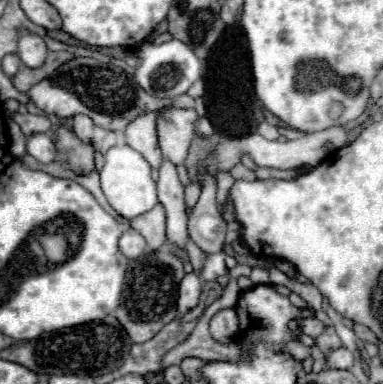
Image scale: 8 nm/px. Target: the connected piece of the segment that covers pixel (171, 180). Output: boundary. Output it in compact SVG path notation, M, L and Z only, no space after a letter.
M164 161L160 167L158 179L158 199L166 211L166 239L176 245L178 249L186 249L188 243L188 217L186 217L186 201L184 201L184 187L178 179L176 165Z

